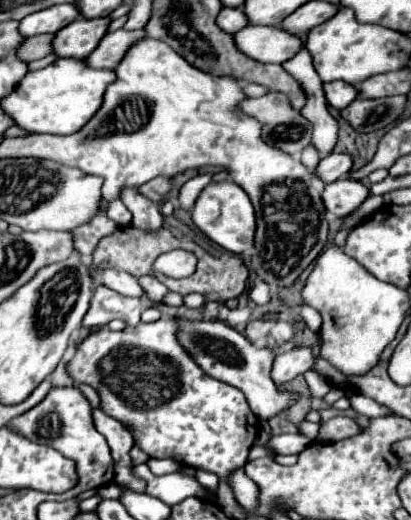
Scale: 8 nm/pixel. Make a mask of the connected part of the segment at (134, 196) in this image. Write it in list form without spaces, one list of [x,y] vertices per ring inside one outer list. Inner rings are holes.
[[[125,187],[125,189],[121,189],[121,197],[119,199],[131,211],[135,227],[141,227],[145,231],[157,231],[157,229],[161,229],[163,215],[161,215],[157,203],[153,203],[151,199],[147,199],[145,195],[141,195],[137,187]]]

